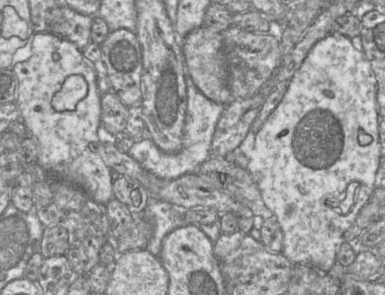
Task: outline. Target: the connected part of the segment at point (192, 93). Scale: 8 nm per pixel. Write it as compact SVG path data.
M184 60L184 75L187 93L187 109L181 149L175 153L161 151L151 139L134 142L128 155L136 160L145 170L162 179L177 179L184 174L194 174L198 167L211 157L212 138L216 125L226 107L211 101L194 84Z

